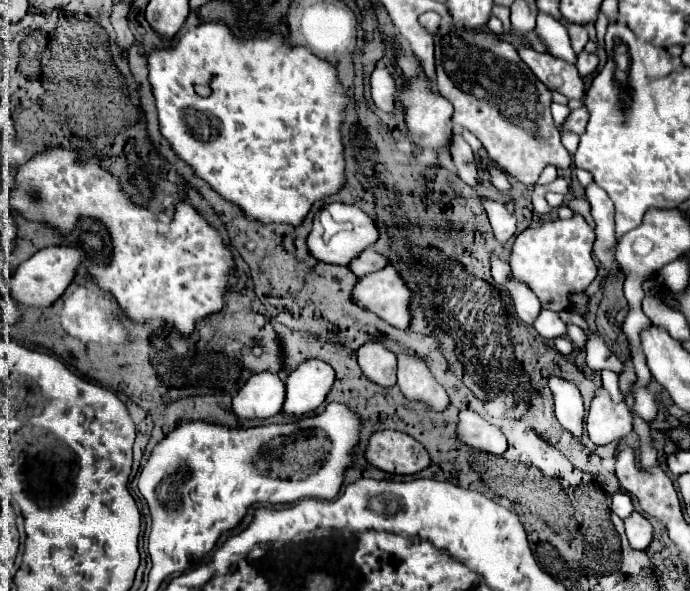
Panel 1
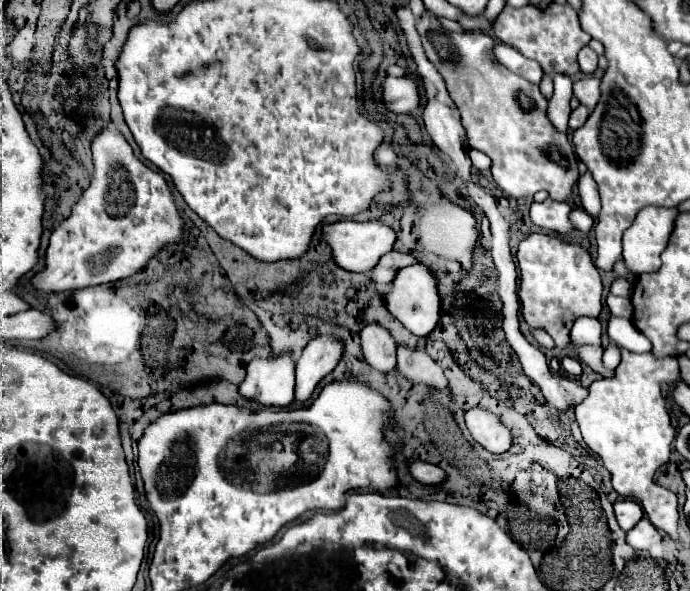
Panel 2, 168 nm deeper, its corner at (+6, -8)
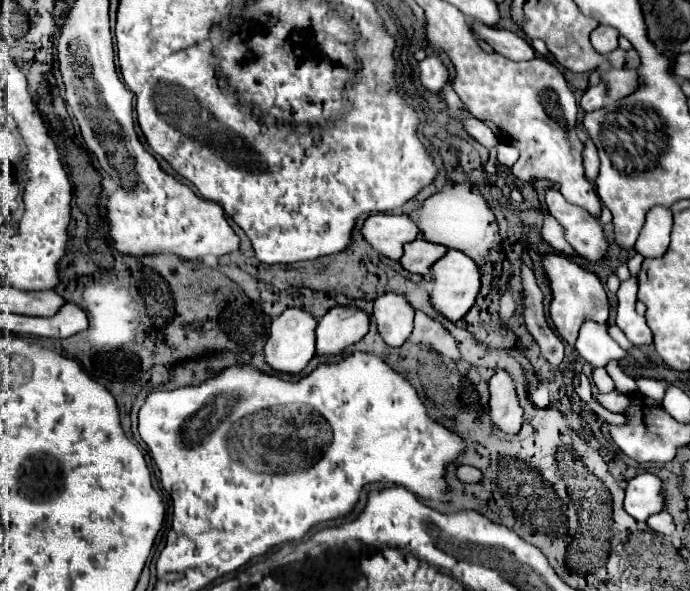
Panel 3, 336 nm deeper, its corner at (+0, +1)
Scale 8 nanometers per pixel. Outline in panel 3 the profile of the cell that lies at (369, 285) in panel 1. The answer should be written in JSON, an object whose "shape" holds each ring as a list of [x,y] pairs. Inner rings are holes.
{"shape":[[[450,249],[444,259],[438,259],[434,265],[432,265],[432,271],[430,271],[430,281],[432,281],[432,291],[430,291],[430,305],[434,311],[442,313],[448,321],[456,323],[458,319],[462,319],[466,315],[466,311],[474,305],[474,299],[476,299],[476,293],[480,289],[480,269],[478,265],[466,257],[464,253],[456,251],[456,249]]]}

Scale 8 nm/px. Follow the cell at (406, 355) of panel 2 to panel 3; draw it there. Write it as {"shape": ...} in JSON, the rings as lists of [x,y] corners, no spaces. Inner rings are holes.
{"shape":[[[420,311],[414,317],[414,331],[410,335],[410,343],[428,347],[428,349],[440,353],[442,357],[450,357],[452,361],[460,359],[454,337],[440,323],[432,321],[430,317],[426,317]]]}

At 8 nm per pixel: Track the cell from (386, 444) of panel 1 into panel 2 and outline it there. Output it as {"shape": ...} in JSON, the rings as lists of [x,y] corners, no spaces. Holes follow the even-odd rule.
{"shape":[[[410,460],[410,472],[422,484],[440,484],[446,480],[446,472],[442,468],[422,460]]]}

